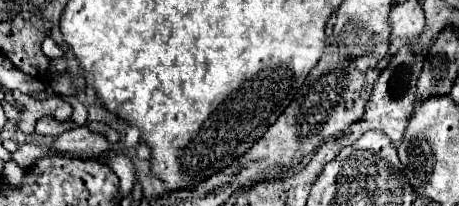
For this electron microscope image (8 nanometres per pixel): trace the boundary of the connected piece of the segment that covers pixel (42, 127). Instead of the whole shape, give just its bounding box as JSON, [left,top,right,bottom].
[36,117,74,135]

